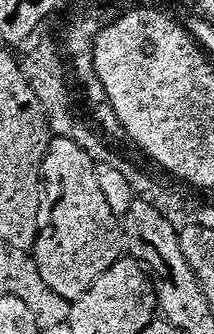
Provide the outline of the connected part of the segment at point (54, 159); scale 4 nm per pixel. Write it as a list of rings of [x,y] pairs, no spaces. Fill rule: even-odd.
[[[51,136],[46,142],[46,150],[42,152],[40,185],[44,190],[45,200],[47,197],[54,202],[51,203],[47,213],[45,210],[46,226],[39,231],[38,238],[34,241],[32,260],[40,279],[44,279],[44,283],[48,283],[48,287],[56,295],[69,302],[82,294],[101,273],[108,271],[111,263],[120,257],[120,249],[116,244],[116,214],[110,210],[108,203],[104,203],[104,195],[100,195],[94,166],[88,155],[68,138]]]

